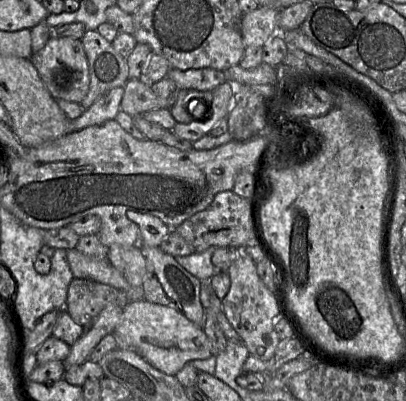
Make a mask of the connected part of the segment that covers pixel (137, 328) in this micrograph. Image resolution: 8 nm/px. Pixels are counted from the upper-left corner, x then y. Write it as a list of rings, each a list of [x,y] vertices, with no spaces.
[[[144,298],[130,301],[112,333],[117,348],[133,350],[157,370],[175,376],[189,361],[211,357],[211,345],[202,328],[174,308],[148,302]]]

